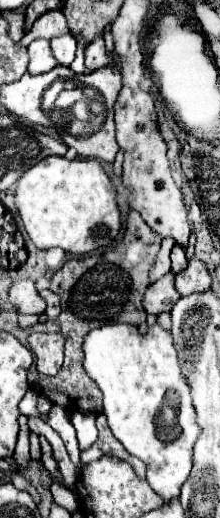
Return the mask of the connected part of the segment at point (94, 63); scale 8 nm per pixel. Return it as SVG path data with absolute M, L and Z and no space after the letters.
M101 37L87 47L85 67L89 71L97 71L97 69L103 69L103 67L115 67L115 61L107 55L107 49L105 49L105 43L103 43Z

